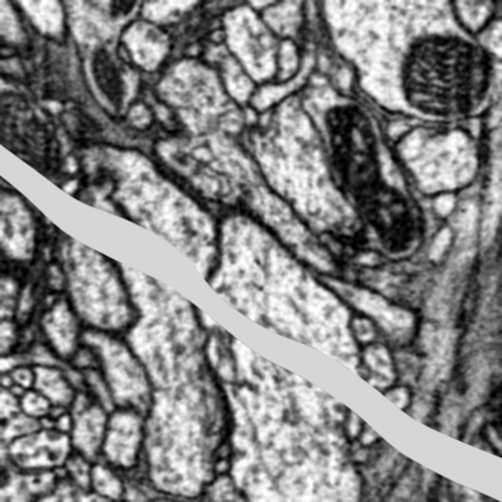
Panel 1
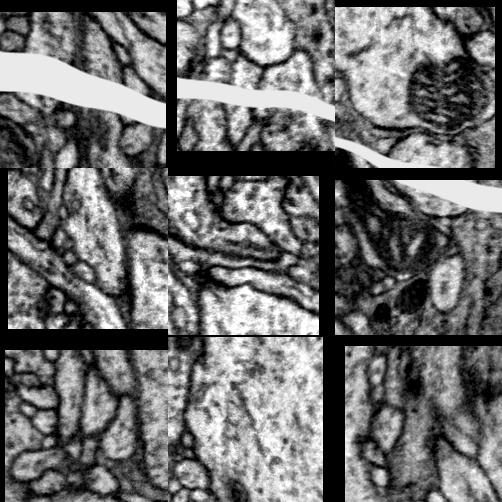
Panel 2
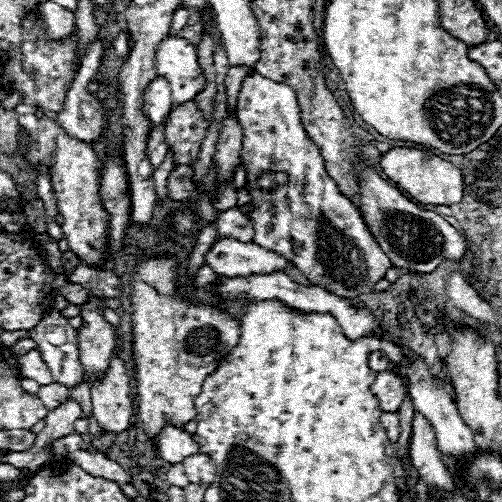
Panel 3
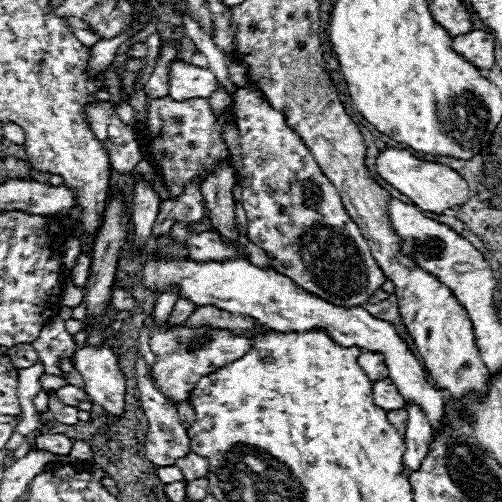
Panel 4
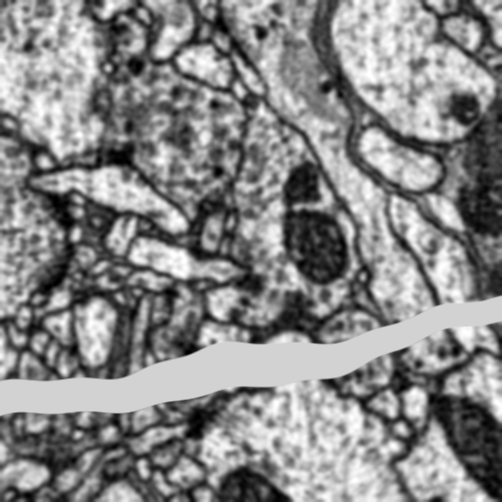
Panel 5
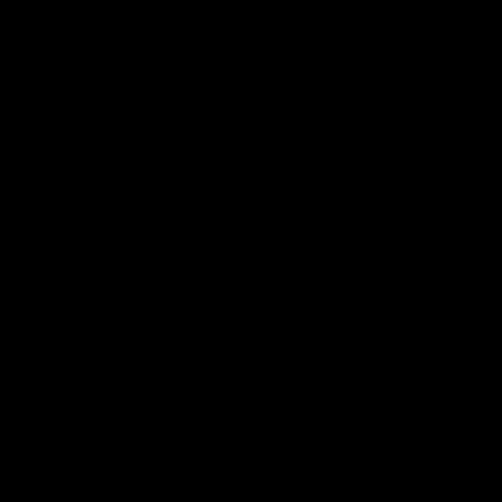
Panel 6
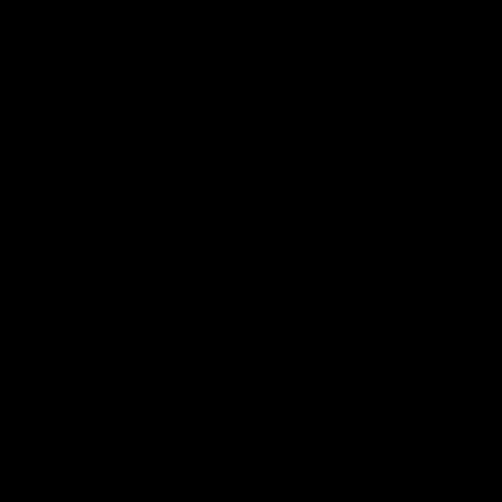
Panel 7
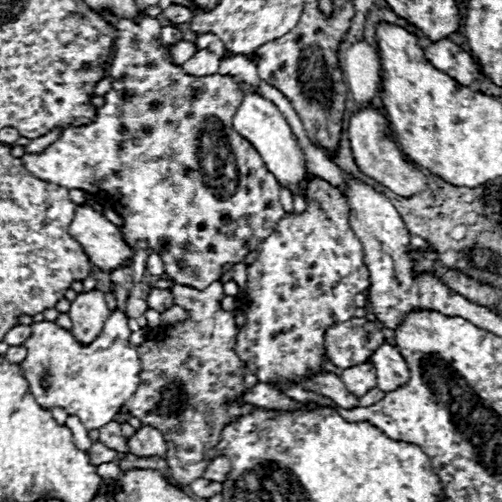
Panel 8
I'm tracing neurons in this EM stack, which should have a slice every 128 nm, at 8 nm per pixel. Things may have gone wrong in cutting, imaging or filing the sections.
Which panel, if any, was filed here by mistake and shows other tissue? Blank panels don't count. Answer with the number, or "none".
none

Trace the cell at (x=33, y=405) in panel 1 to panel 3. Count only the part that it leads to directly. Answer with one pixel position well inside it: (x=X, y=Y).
(x=54, y=395)

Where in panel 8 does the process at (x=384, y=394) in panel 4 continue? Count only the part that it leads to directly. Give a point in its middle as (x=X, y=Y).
(x=359, y=380)

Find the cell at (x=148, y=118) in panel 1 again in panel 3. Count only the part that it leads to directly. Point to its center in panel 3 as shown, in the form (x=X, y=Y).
(x=156, y=101)

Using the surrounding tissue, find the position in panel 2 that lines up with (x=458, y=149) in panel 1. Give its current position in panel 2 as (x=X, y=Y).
(x=455, y=152)

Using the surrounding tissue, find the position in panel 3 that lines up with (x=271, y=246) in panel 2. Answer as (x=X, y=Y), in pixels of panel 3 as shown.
(x=290, y=225)

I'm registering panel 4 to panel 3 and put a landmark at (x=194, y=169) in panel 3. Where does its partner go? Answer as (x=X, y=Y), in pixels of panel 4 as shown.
(x=195, y=163)

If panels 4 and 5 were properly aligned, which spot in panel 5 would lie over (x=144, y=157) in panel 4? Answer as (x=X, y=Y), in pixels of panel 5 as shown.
(x=136, y=146)

